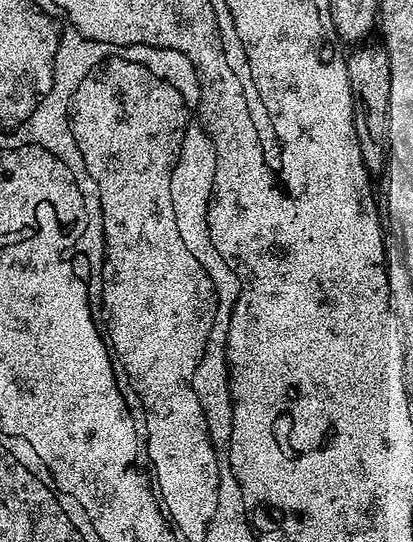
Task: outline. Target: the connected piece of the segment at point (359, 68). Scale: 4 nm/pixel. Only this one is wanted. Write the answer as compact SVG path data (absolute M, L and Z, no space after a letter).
M365 42L348 53L345 65L353 95L353 121L355 134L359 138L359 150L363 154L365 169L371 174L384 173L389 155L389 115L391 114L391 62L384 43Z

